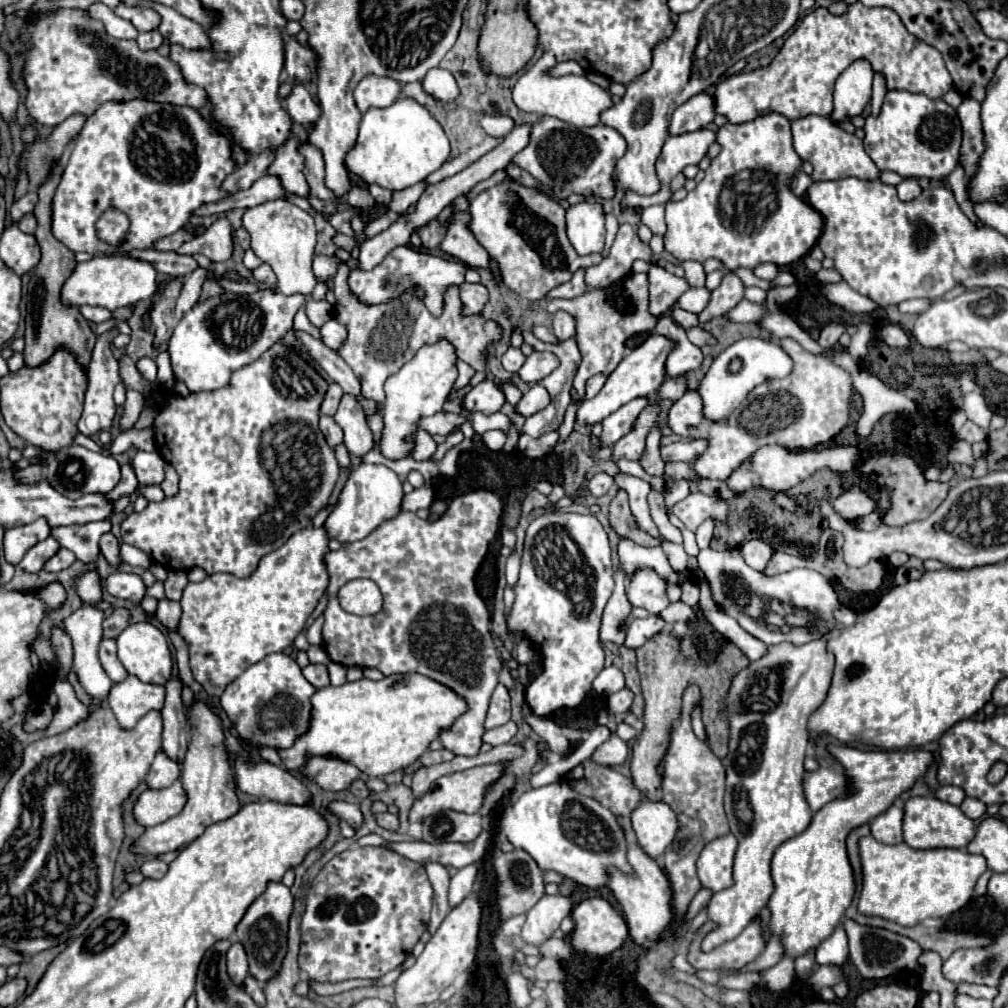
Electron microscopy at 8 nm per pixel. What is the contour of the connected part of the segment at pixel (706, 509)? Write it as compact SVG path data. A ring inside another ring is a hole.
M677 502L673 506L673 512L687 530L695 530L709 516L713 516L717 522L727 520L725 502Z

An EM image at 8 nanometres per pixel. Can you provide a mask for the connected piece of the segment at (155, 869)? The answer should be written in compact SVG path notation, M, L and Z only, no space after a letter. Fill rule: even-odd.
M153 858L153 860L149 860L149 862L145 862L145 864L141 866L141 874L143 874L145 878L151 878L151 880L163 878L165 872L167 872L167 864L161 862L161 860L157 860L157 858Z

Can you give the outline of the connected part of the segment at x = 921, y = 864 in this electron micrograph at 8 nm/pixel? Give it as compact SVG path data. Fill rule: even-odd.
M873 836L859 840L863 862L863 888L859 896L859 912L881 916L901 926L917 926L927 918L941 918L961 910L973 896L979 876L987 870L987 860L969 854L963 848L915 850L901 844L883 844Z

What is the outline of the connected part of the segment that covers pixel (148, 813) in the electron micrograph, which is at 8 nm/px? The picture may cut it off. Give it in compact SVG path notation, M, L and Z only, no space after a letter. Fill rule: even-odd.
M175 780L169 788L161 790L145 788L133 804L133 816L137 824L149 828L177 816L183 810L183 804L185 792L181 788L181 782Z

